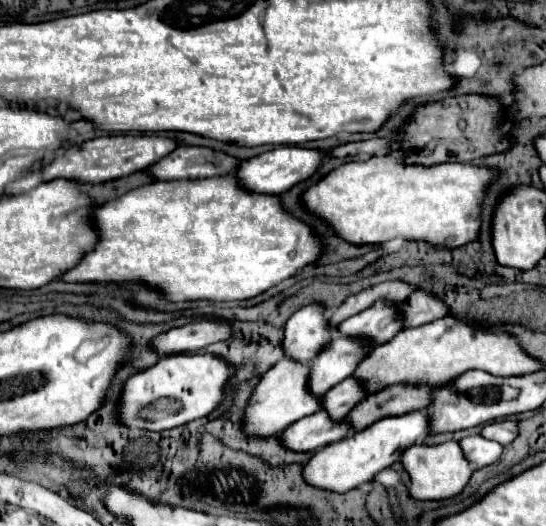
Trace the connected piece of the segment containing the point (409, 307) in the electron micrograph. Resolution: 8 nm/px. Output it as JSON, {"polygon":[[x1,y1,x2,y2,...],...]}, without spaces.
{"polygon":[[417,290,401,304,401,312,405,318,405,328,411,328,411,326,423,326,431,320,443,318,451,310,447,304,443,304,443,300,437,294,433,296,433,292]]}

